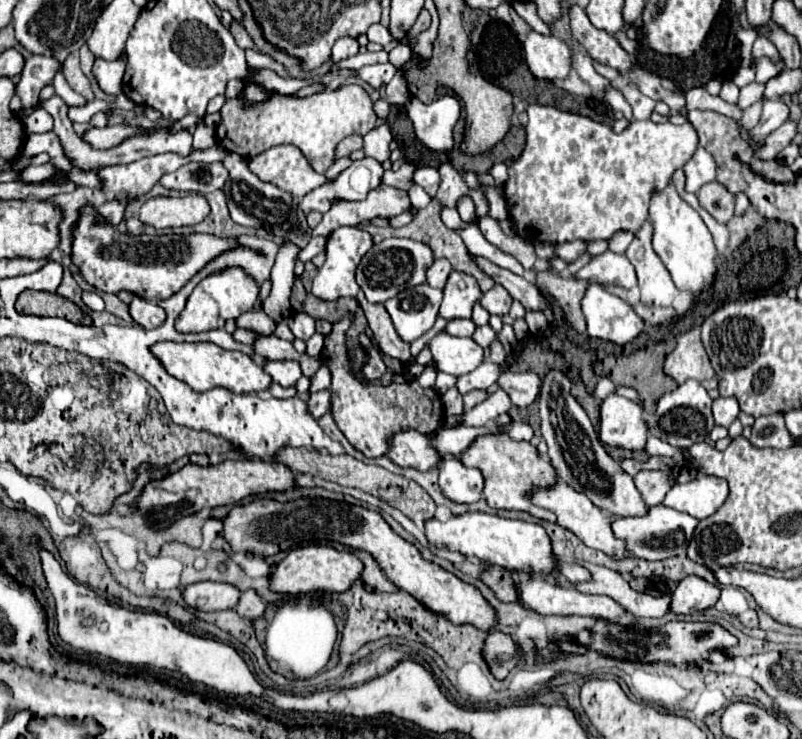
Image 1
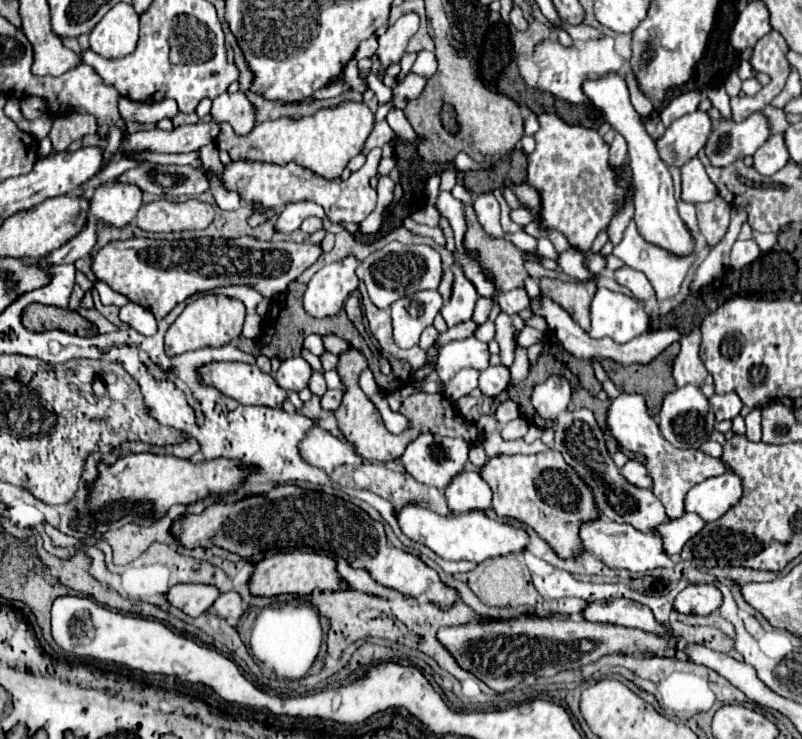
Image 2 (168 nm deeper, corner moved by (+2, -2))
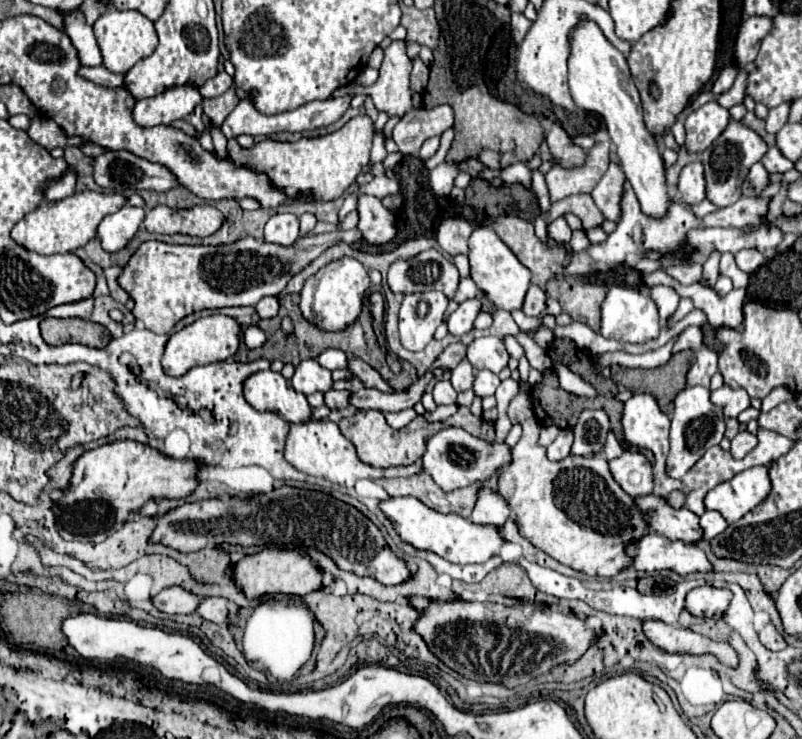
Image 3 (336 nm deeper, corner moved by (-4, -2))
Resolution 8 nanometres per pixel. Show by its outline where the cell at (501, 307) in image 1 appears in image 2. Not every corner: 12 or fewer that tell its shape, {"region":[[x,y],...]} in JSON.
{"region":[[524,288],[500,294],[500,310],[518,314],[530,308]]}

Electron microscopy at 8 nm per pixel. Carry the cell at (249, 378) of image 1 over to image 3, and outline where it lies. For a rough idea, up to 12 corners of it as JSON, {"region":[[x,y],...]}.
{"region":[[282,374],[246,378],[246,402],[296,424],[312,408]]}

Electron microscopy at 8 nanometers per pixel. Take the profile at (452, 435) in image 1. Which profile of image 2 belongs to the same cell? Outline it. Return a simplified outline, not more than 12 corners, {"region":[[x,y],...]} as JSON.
{"region":[[524,418],[500,428],[504,440],[524,438],[528,422]]}

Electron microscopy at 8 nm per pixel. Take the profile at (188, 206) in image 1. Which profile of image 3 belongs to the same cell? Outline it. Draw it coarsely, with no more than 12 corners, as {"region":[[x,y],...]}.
{"region":[[156,206],[146,230],[210,236],[222,226],[214,206]]}

